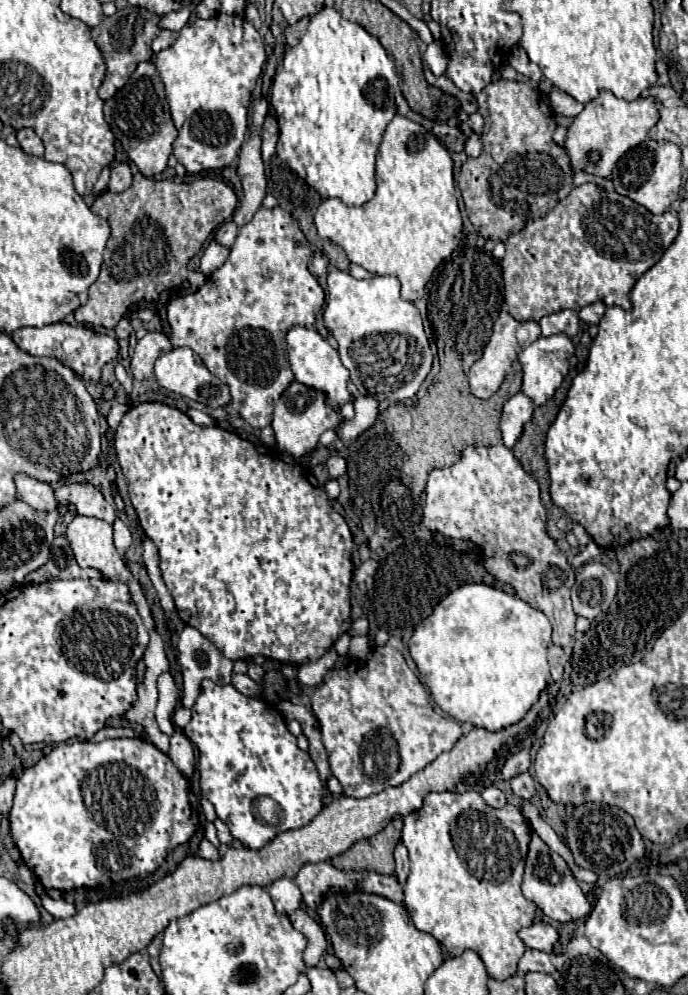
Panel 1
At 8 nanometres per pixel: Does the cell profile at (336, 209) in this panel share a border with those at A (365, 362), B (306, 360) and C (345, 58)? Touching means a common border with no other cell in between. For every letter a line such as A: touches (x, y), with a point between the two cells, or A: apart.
A: touches (399, 285)
B: apart
C: touches (374, 170)

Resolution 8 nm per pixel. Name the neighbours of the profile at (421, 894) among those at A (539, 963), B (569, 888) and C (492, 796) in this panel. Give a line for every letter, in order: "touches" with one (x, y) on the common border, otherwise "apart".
A: touches (519, 960)
B: touches (523, 874)
C: touches (488, 804)

